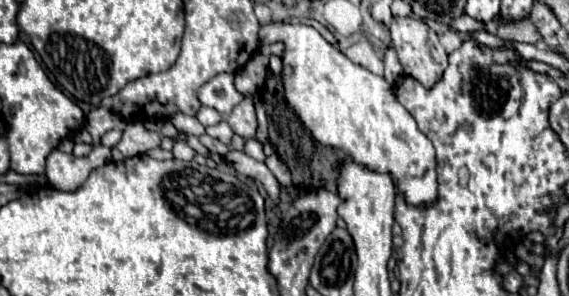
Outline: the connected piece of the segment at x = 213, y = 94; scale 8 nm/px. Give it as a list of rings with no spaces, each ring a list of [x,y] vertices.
[[[224,73],[224,75],[214,77],[206,85],[202,85],[202,89],[198,91],[198,97],[200,97],[202,105],[214,107],[222,115],[228,115],[240,101],[244,101],[246,95],[236,91],[234,75]]]

